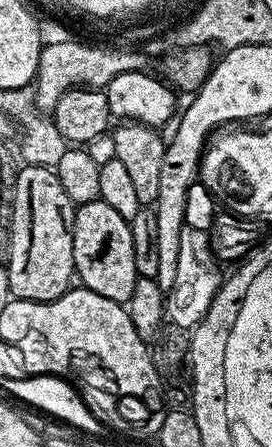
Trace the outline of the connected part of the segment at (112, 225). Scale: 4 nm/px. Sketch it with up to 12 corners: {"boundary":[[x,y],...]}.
{"boundary":[[101,198],[73,212],[80,286],[128,304],[139,278],[129,220]]}

